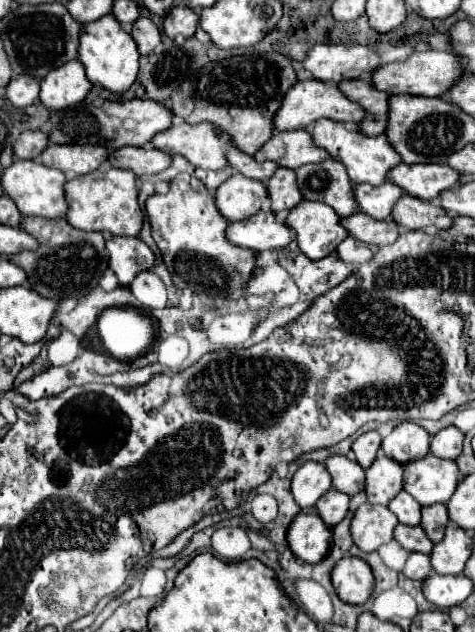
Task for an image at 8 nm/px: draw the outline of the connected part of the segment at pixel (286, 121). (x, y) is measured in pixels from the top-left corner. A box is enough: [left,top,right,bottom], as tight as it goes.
[275,79,365,131]

